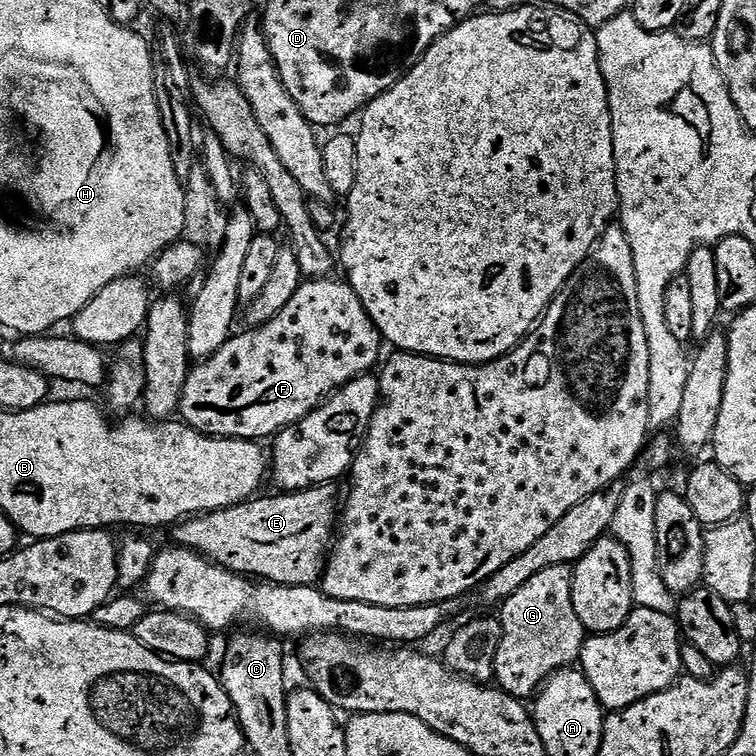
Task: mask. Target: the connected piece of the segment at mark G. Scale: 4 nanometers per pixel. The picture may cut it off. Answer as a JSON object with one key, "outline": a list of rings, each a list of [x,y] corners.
{"outline":[[[569,565],[550,566],[534,574],[526,586],[510,594],[510,598],[499,605],[498,619],[502,626],[502,642],[498,642],[494,680],[510,695],[535,697],[544,681],[579,661],[586,633],[574,611],[572,568]]]}

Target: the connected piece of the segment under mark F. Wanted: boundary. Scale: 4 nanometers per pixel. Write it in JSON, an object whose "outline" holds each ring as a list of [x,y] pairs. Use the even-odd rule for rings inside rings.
{"outline":[[[305,279],[300,285],[298,294],[294,294],[294,298],[290,298],[290,302],[286,302],[284,309],[273,320],[267,320],[259,328],[243,330],[244,332],[237,331],[235,334],[229,336],[228,341],[215,354],[205,360],[193,363],[189,367],[186,384],[182,386],[180,411],[178,413],[179,419],[183,423],[189,424],[194,430],[201,432],[203,436],[218,436],[226,440],[251,440],[253,442],[260,442],[263,441],[263,436],[268,436],[267,438],[275,437],[277,432],[290,427],[292,424],[297,424],[302,418],[306,418],[306,414],[310,414],[315,408],[320,407],[326,397],[331,393],[337,392],[343,384],[349,384],[350,381],[356,380],[360,376],[369,375],[382,360],[382,355],[380,356],[380,344],[382,345],[380,331],[374,326],[370,314],[366,314],[366,306],[362,306],[358,294],[354,294],[354,290],[348,284],[347,279],[332,279]]]}

